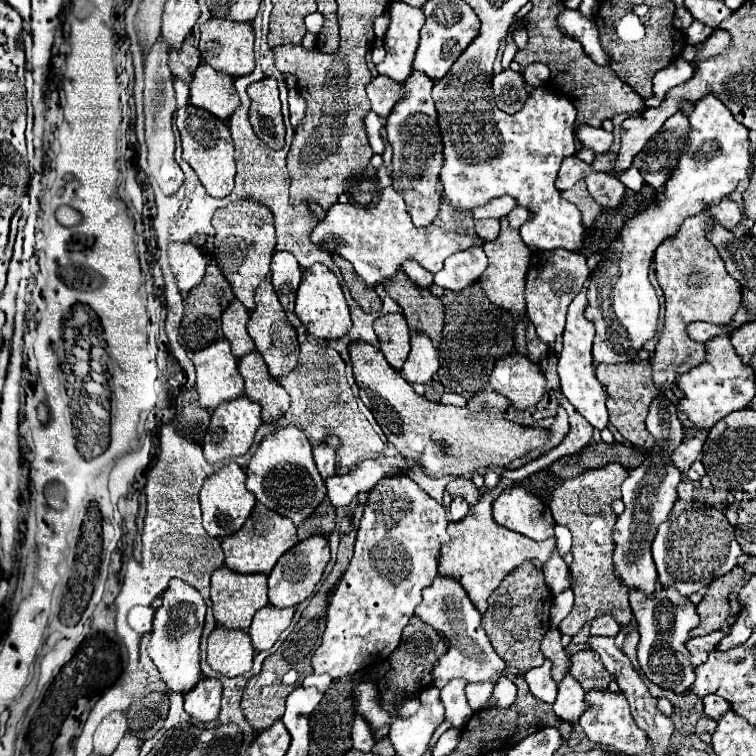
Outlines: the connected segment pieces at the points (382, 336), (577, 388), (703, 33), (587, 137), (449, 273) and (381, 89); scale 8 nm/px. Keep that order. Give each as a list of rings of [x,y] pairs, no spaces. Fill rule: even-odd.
[[[401,313],[383,315],[375,321],[373,329],[379,337],[379,349],[387,363],[399,371],[409,355],[409,327],[405,317]]]
[[[585,289],[579,291],[579,295],[571,301],[569,313],[567,313],[567,325],[563,331],[563,351],[559,355],[559,379],[561,379],[561,393],[567,397],[567,401],[595,427],[595,429],[605,429],[609,423],[605,399],[607,393],[603,385],[595,377],[595,367],[593,367],[593,357],[591,357],[591,345],[595,337],[595,329],[591,321],[585,321]]]
[[[693,19],[691,27],[687,29],[687,41],[689,41],[691,45],[695,45],[695,43],[705,41],[705,39],[707,39],[711,33],[713,33],[713,29],[711,29],[709,25],[705,25],[705,23],[701,23],[701,21]]]
[[[579,127],[577,129],[577,137],[581,139],[583,147],[589,147],[595,151],[595,155],[605,153],[611,143],[613,143],[613,133],[605,131],[605,129],[593,129],[593,127]]]
[[[481,247],[467,249],[467,251],[451,255],[445,261],[445,267],[435,275],[435,283],[441,285],[443,289],[459,291],[475,283],[481,277],[485,267],[487,267],[487,259],[483,249]]]
[[[379,75],[367,85],[367,95],[369,95],[373,111],[379,117],[387,117],[391,109],[405,97],[405,91],[401,83],[395,83],[393,79]]]

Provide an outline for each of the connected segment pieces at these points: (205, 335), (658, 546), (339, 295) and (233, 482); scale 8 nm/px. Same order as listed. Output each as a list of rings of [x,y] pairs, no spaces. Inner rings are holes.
[[[209,265],[203,281],[197,287],[193,287],[191,293],[187,293],[183,297],[185,315],[181,321],[181,345],[189,351],[199,351],[199,349],[205,349],[207,345],[219,341],[223,337],[221,313],[233,299],[235,299],[235,295],[231,291],[229,281],[223,277],[223,273],[219,271],[217,265]]]
[[[677,499],[673,509],[671,509],[669,519],[659,525],[657,535],[653,539],[653,559],[655,559],[655,565],[657,565],[659,581],[661,581],[661,585],[677,587],[677,591],[681,595],[691,595],[691,593],[699,591],[701,587],[709,585],[715,577],[721,577],[727,571],[731,571],[737,565],[739,555],[741,555],[741,547],[739,547],[739,543],[735,539],[733,525],[727,521],[727,517],[719,509],[715,509],[715,507],[709,509],[701,501]]]
[[[317,263],[309,269],[303,271],[301,285],[297,289],[297,301],[295,301],[295,313],[305,325],[307,333],[319,337],[319,339],[339,339],[345,335],[351,327],[351,317],[349,317],[349,307],[343,295],[343,289],[339,285],[339,279],[335,273],[331,273],[325,265]]]
[[[227,463],[221,469],[217,469],[213,475],[209,475],[203,481],[199,501],[201,501],[201,511],[203,511],[203,527],[207,535],[219,537],[219,539],[241,529],[241,525],[245,523],[245,519],[249,517],[255,505],[253,493],[247,491],[245,487],[245,471],[237,463]]]

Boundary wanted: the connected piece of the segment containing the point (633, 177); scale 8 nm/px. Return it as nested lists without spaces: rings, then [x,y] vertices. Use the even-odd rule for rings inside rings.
[[[629,167],[627,171],[623,171],[623,173],[619,175],[619,181],[621,181],[627,189],[631,189],[631,191],[639,191],[641,185],[643,185],[643,177],[641,177],[641,173],[637,171],[637,167]]]

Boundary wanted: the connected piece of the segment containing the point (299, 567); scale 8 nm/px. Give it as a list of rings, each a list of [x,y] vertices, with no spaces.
[[[311,535],[305,541],[299,541],[293,549],[289,549],[273,567],[269,573],[269,603],[283,609],[283,607],[295,607],[301,601],[305,601],[315,585],[321,581],[323,571],[329,563],[329,541],[323,535]]]

